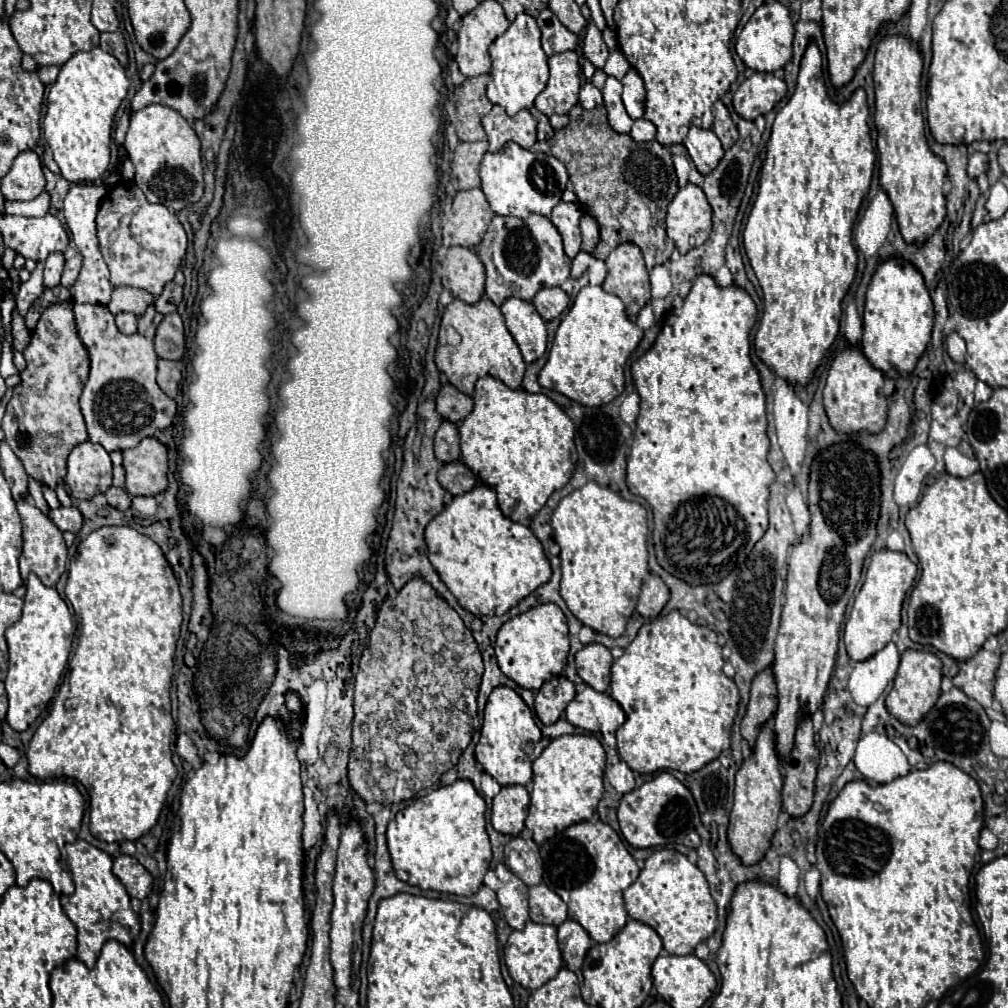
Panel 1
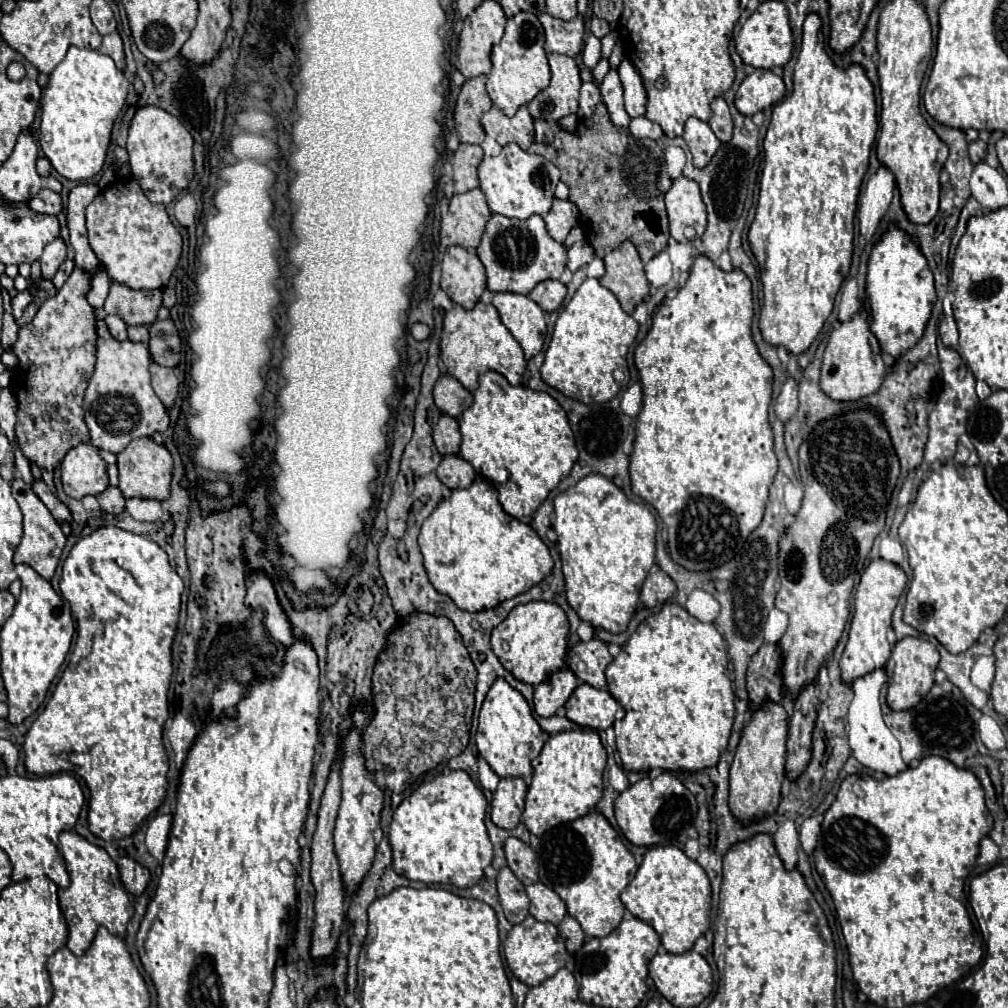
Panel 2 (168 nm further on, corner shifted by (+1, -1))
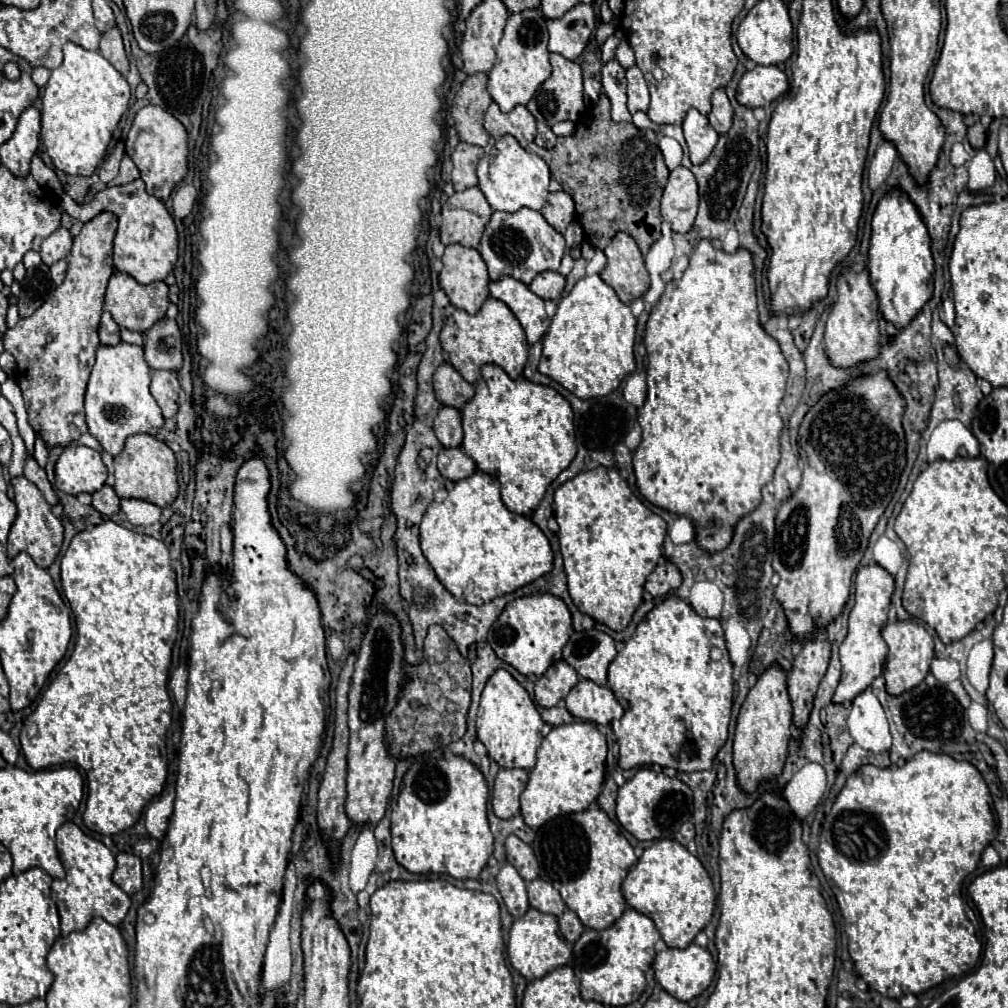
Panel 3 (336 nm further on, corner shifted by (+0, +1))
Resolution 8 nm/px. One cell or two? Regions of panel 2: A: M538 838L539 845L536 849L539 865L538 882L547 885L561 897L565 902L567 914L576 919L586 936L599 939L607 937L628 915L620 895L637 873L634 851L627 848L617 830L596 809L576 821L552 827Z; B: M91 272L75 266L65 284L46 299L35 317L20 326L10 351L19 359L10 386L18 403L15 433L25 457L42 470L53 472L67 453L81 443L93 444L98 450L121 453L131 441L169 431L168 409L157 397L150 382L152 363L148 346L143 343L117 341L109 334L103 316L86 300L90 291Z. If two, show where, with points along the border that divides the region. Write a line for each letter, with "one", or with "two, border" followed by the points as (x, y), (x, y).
A: one
B: two, border (99, 315), (95, 321), (95, 364), (82, 402), (83, 419), (88, 428), (90, 441)

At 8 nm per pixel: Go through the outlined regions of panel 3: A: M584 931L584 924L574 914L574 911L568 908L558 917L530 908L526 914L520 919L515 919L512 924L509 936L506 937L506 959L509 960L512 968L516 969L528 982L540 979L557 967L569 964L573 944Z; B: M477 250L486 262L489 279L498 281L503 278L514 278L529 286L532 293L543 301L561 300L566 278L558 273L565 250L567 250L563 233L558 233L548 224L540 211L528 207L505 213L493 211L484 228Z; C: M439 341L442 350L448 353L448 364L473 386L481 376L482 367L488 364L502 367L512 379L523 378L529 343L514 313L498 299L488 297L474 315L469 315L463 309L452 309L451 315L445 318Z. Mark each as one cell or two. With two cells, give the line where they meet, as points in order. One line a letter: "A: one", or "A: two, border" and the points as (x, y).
A: two, border (557, 917), (559, 932), (572, 944)
B: two, border (557, 272), (555, 270), (543, 270), (529, 285)
C: one

